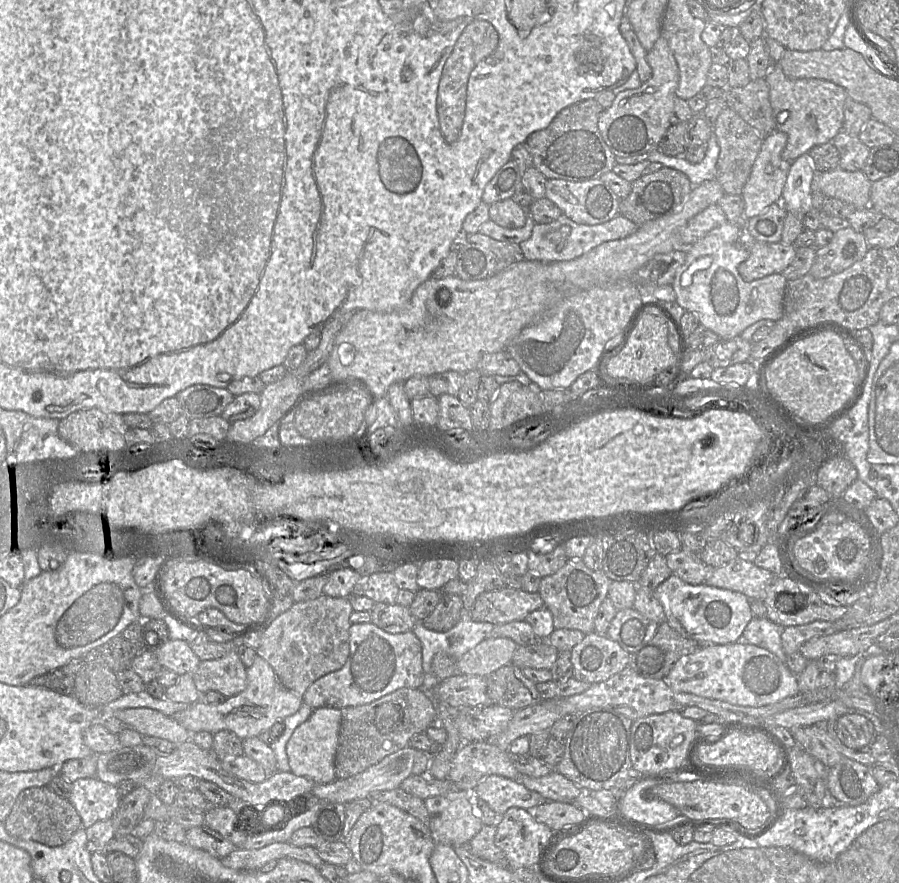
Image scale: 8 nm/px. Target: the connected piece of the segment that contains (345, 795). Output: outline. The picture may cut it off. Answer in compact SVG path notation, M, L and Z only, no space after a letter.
M407 746L354 776L336 779L328 784L316 784L310 794L318 797L321 801L347 804L357 799L370 798L374 792L400 788L401 783L412 775L417 751L419 750Z

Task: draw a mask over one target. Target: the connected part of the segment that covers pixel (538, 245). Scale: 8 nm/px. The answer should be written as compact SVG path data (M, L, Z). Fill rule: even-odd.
M562 214L551 223L536 223L533 227L531 237L519 243L519 246L524 259L528 261L568 261L588 253L604 242L625 238L633 234L638 227L638 225L621 214L618 214L605 223L597 225L578 224Z

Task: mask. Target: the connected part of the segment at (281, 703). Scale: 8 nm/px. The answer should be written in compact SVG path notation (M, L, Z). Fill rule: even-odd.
M256 655L253 664L247 668L247 686L242 692L229 697L221 704L197 701L171 717L192 735L201 731L215 734L221 730L228 730L244 740L257 737L276 722L284 721L286 717L295 714L303 703L303 696L297 696L286 689L269 663Z

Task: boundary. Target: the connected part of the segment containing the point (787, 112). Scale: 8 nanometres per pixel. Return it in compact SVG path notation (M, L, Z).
M773 63L765 76L769 87L775 129L787 135L782 151L783 160L792 162L813 147L832 142L843 130L844 105L848 99L845 89L833 82L816 78L789 78L777 63Z

